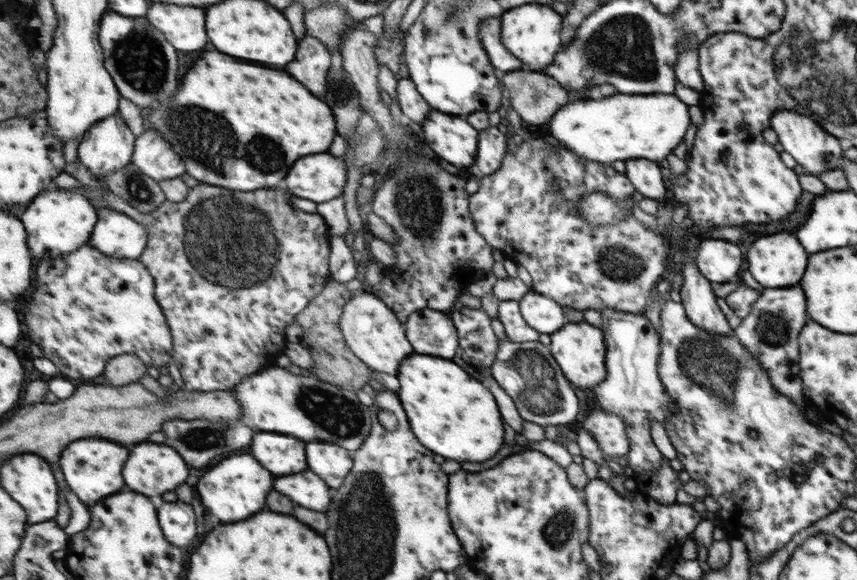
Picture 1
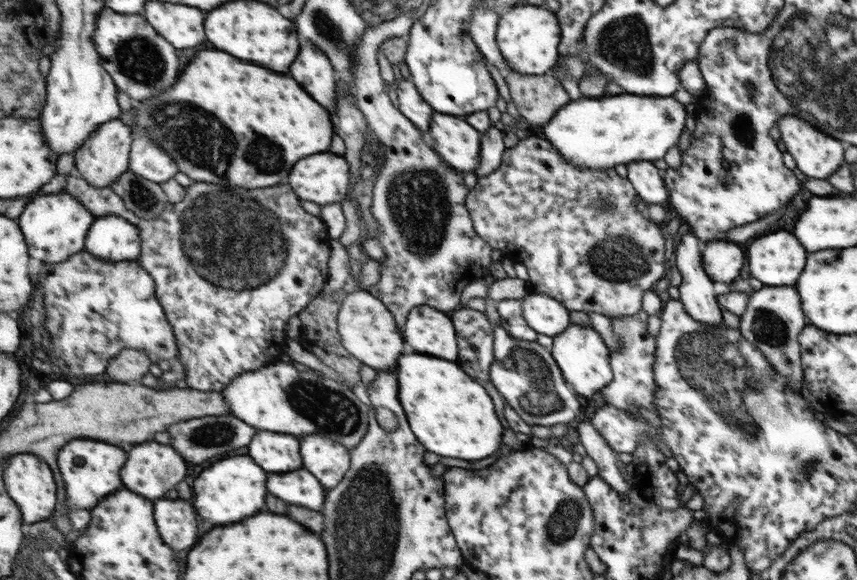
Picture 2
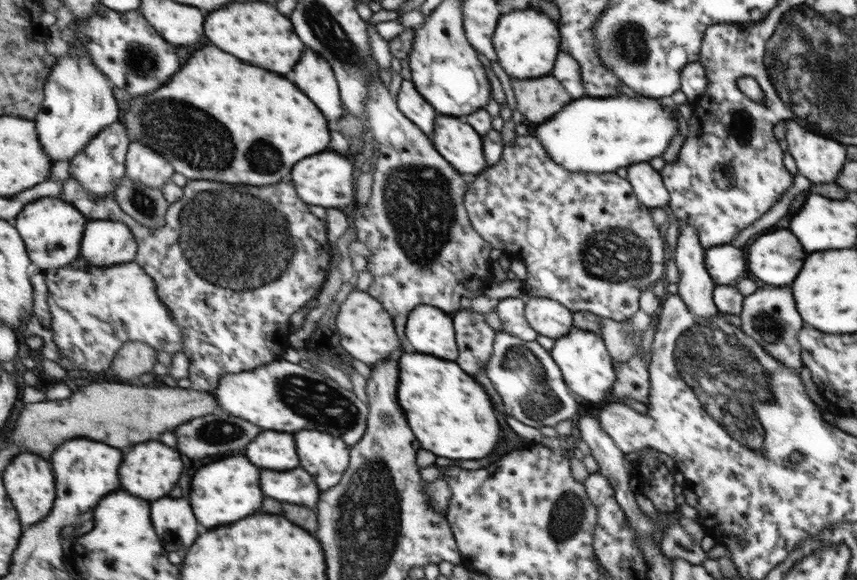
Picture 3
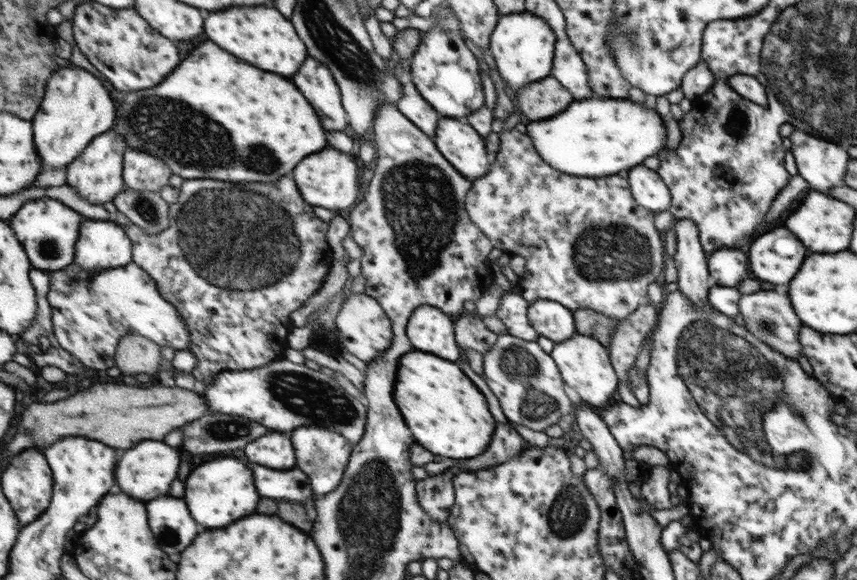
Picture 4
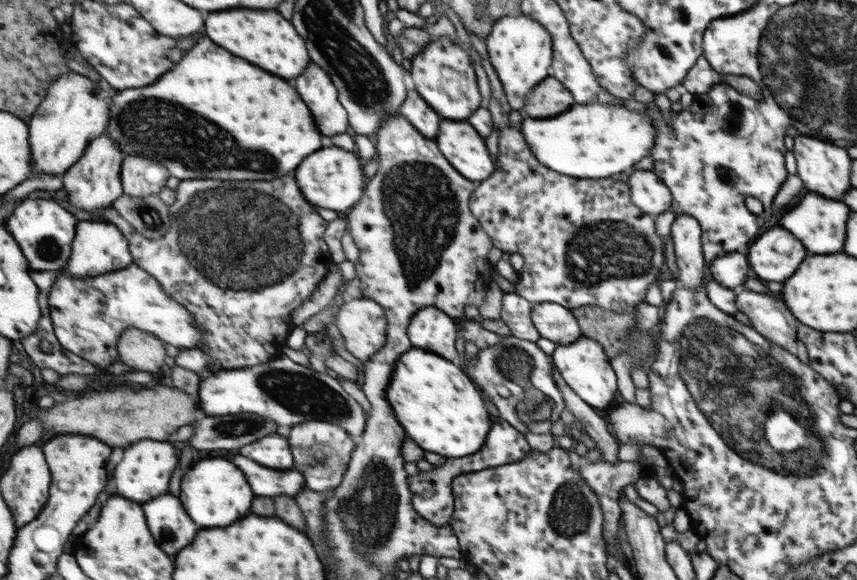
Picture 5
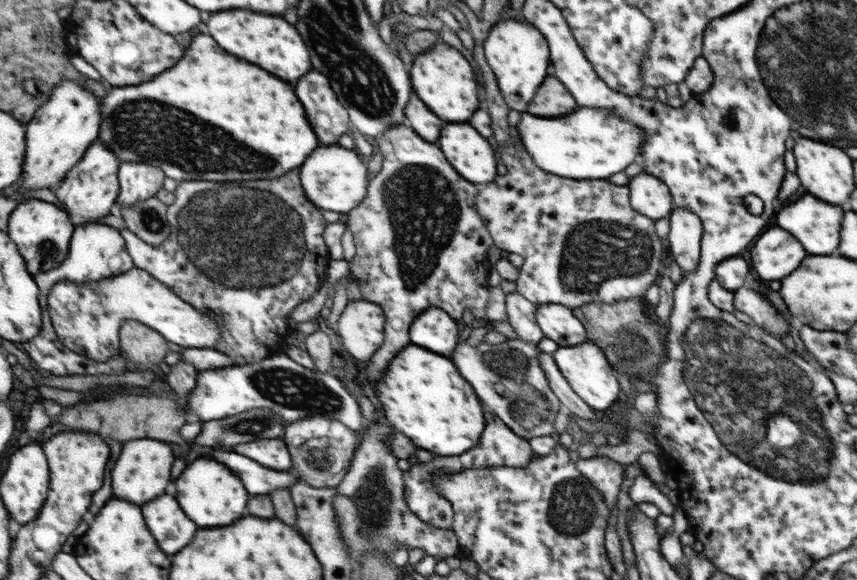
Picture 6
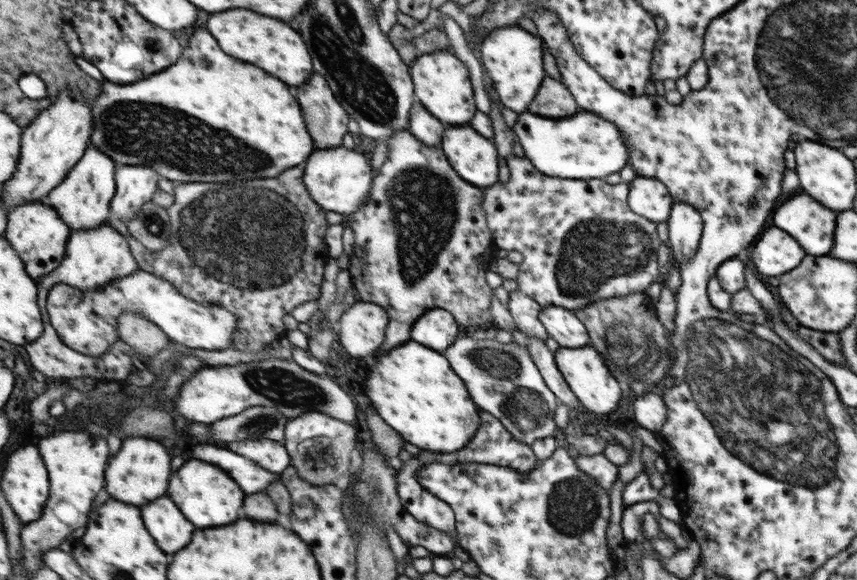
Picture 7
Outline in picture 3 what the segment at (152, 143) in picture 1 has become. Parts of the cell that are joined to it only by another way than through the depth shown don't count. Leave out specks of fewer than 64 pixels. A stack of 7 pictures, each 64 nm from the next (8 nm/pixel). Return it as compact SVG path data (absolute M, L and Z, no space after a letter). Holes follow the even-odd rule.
M143 142L131 144L127 176L133 178L135 182L145 182L153 188L163 188L167 182L171 182L175 172L177 168L173 162L169 162L167 156L155 152Z

